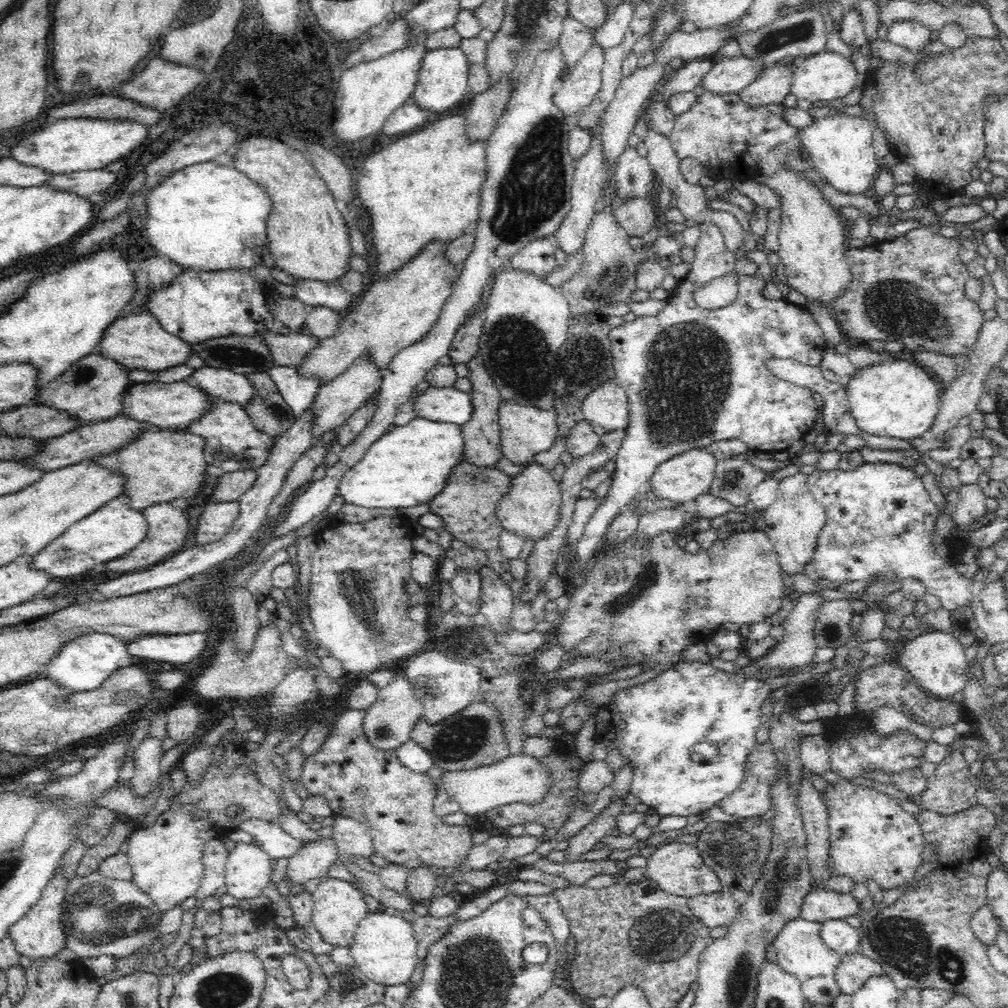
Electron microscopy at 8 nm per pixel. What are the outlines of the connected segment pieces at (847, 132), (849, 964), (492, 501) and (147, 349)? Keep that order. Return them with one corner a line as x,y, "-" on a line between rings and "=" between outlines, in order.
835,113
817,118
811,125
799,129
797,137
810,155
813,168
822,174
830,186
840,192
858,195
871,188
881,169
872,145
874,127
865,117
=
852,953
841,958
835,979
842,994
853,995
870,977
884,975
878,962
862,953
=
467,458
462,459
453,466
453,470
447,476
444,490
427,504
429,512
442,518
446,530
453,538
484,551
487,556
486,565
499,575
509,571
510,559
503,555
499,543
502,527
497,515
497,504
510,492
510,481
511,477
496,467
478,467
=
126,309
125,313
113,320
103,333
104,336
100,338
100,344
98,344
98,354
126,366
131,382
171,383
185,381
194,370
184,365
192,356
192,349
190,349
189,344
178,336
166,332
151,312

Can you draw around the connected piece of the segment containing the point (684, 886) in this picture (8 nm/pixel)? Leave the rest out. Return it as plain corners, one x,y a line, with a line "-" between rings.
675,841
666,842
660,845
647,858
646,872
658,886
669,895
678,895
689,899
702,893
728,891
720,882
720,877
714,869
704,863
700,851
691,844
676,843

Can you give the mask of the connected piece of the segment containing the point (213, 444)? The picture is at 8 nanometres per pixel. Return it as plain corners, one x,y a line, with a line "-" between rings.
213,398
211,407
186,428
205,440
203,453
208,465
220,466
226,472
259,469
266,461
276,440
258,430
242,405

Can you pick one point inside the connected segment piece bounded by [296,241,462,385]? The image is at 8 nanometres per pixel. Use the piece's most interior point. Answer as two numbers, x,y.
393,313

